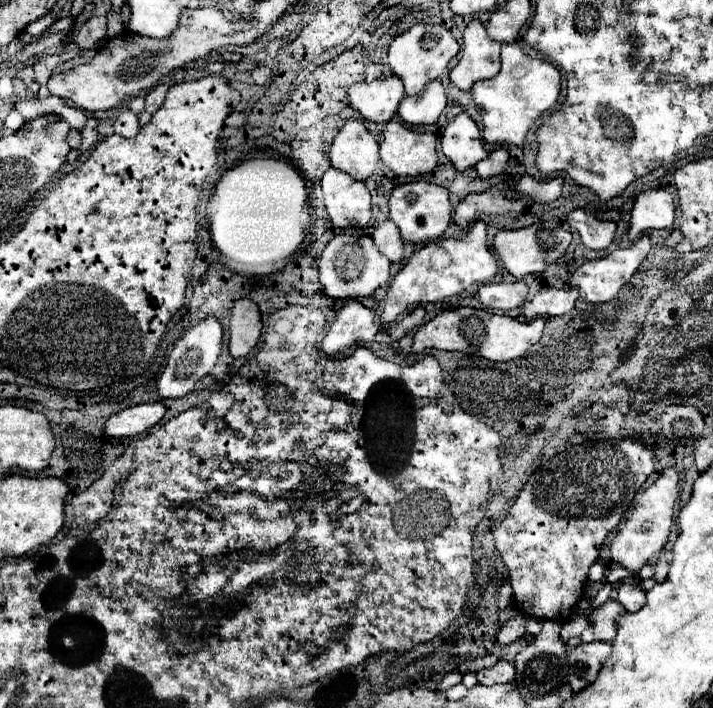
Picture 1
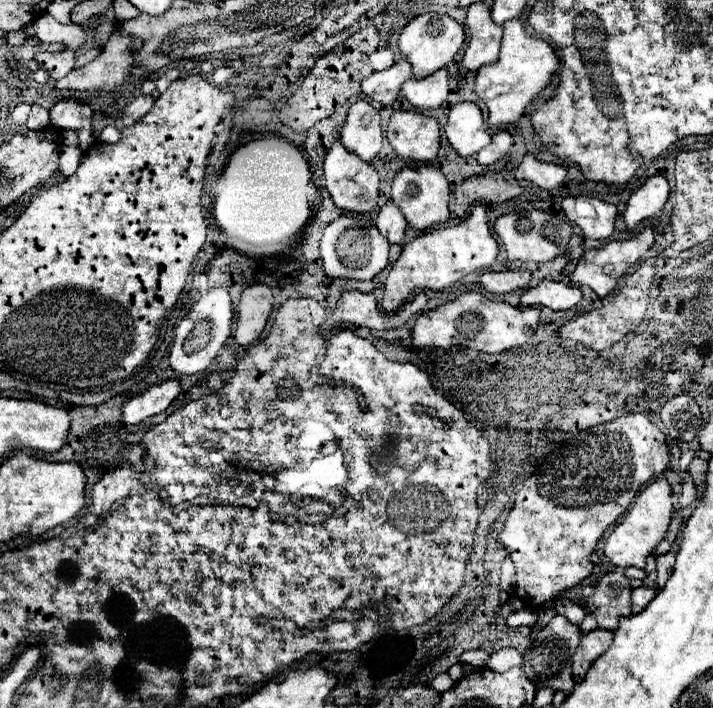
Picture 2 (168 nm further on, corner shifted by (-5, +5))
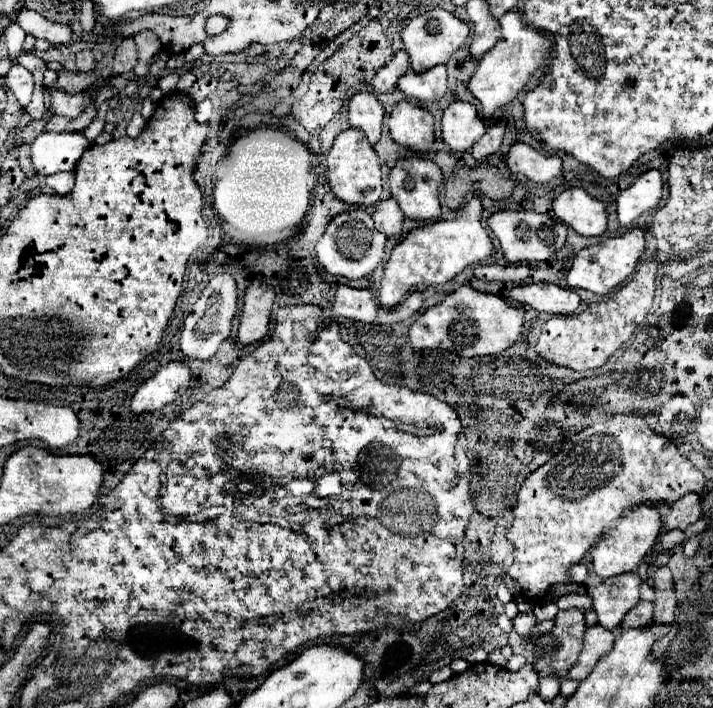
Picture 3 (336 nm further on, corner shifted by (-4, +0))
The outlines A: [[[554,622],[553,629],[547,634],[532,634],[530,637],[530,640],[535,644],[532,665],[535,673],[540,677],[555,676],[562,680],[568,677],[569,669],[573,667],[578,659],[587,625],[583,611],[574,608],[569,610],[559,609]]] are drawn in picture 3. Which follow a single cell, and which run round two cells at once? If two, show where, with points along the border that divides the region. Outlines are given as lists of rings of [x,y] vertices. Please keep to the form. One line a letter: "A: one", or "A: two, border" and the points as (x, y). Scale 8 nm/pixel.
A: one

